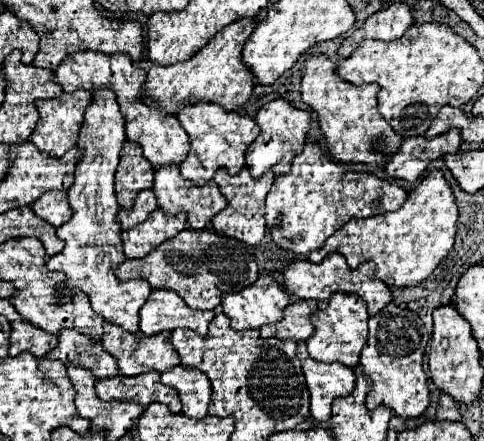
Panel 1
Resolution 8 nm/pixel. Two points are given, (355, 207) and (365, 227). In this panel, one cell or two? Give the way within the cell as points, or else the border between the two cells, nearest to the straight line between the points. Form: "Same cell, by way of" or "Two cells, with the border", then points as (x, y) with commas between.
Two cells, with the border (327, 239), (354, 218), (369, 218), (373, 215), (385, 214), (400, 208)

